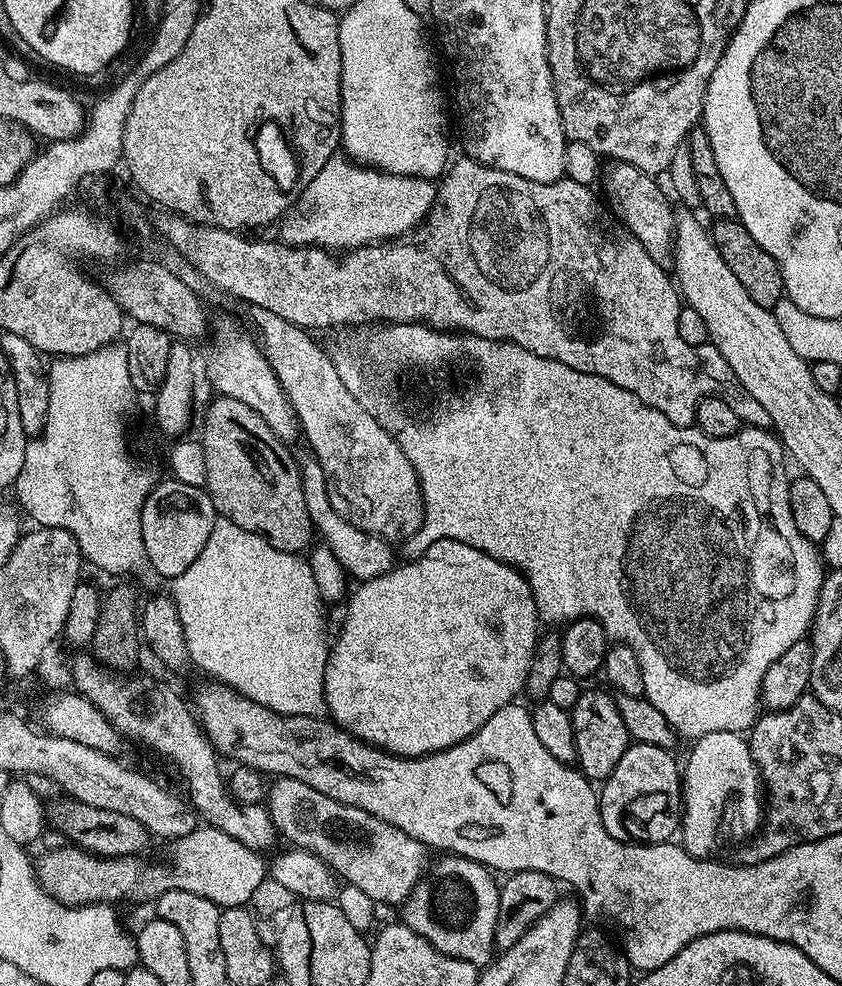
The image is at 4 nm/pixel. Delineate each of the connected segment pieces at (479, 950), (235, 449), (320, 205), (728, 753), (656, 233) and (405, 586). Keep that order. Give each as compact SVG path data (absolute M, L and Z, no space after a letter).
M444 854L439 859L437 864L435 861L427 869L426 878L418 881L408 899L404 901L402 923L410 926L414 934L426 938L426 942L430 942L430 946L434 946L442 954L459 960L468 960L477 966L487 965L493 959L496 948L494 930L498 926L498 902L500 901L500 884L497 877L484 865L468 860L465 856Z
M215 397L204 416L204 429L198 433L206 454L206 482L217 517L258 534L274 550L304 554L313 547L314 529L302 494L302 478L297 457L262 422L258 410L250 410L238 398Z
M337 154L325 162L322 170L318 170L318 178L306 186L302 200L308 203L308 208L293 211L279 225L279 239L293 246L329 250L351 250L395 240L423 221L436 201L436 190L437 185L432 180L395 176L378 168L365 168L347 156Z
M715 731L695 739L695 744L688 756L688 762L682 770L682 815L680 840L682 846L691 856L711 857L712 832L716 832L716 824L720 824L720 772L736 760L740 768L753 768L756 763L747 744L747 739L737 732Z
M621 160L608 167L612 168L604 172L604 192L613 210L620 215L621 222L628 227L627 235L638 241L646 254L654 258L654 262L671 265L674 255L674 215L663 190L656 185L657 177Z
M439 540L424 552L423 556L409 559L408 564L393 567L391 572L363 581L356 593L347 597L348 609L344 612L344 625L330 644L328 665L324 675L324 706L327 715L351 736L357 736L367 744L383 748L395 756L429 756L432 752L444 752L458 742L470 738L498 710L517 699L524 692L526 674L530 670L530 658L534 658L536 642L542 632L542 621L536 613L534 594L524 573L503 564L498 558L490 558L474 546L466 546L457 540Z

